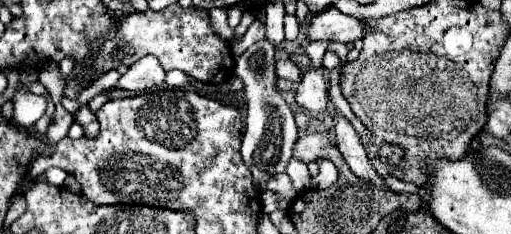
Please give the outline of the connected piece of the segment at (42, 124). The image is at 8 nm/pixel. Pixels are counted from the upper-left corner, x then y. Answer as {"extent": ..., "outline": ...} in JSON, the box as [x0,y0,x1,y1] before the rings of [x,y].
{"extent":[35,99,55,135],"outline":[[[48,99],[46,113],[35,123],[35,132],[38,135],[43,135],[47,132],[51,119],[54,114],[55,106],[51,99]]]}

